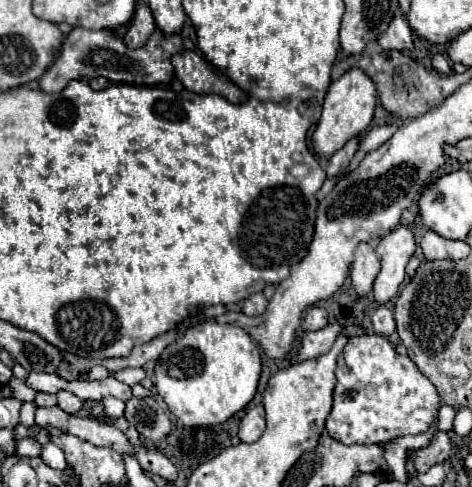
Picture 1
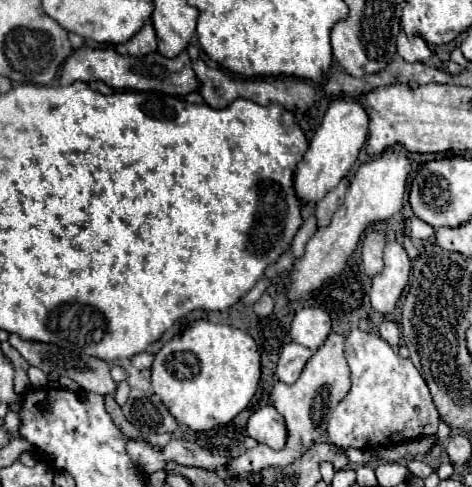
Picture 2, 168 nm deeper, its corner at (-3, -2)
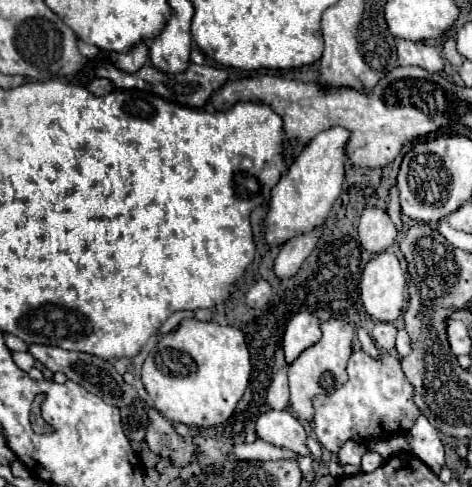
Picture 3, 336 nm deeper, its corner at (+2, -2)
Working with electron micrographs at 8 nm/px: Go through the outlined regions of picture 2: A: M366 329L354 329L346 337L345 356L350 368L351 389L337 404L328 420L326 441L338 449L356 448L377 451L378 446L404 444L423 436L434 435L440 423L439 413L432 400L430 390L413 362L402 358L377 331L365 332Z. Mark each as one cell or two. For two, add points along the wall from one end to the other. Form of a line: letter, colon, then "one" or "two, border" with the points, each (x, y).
A: one

